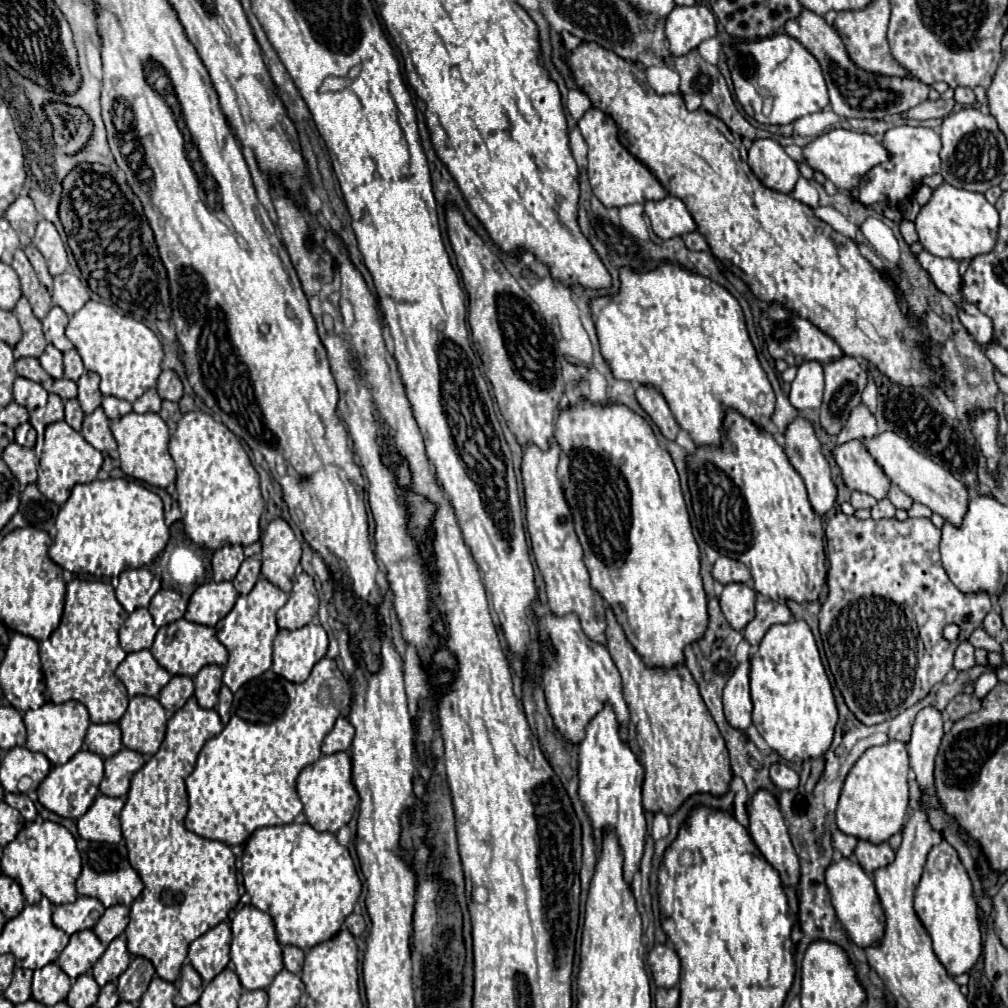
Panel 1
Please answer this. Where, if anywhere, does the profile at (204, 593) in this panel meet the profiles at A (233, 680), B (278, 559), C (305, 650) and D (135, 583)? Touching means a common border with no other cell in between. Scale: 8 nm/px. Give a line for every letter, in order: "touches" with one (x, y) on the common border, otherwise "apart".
A: touches (227, 612)
B: apart
C: apart
D: apart

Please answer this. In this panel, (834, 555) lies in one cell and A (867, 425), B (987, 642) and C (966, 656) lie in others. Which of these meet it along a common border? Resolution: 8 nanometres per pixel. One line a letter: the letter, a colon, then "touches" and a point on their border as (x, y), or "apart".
A: apart
B: touches (973, 631)
C: touches (955, 650)

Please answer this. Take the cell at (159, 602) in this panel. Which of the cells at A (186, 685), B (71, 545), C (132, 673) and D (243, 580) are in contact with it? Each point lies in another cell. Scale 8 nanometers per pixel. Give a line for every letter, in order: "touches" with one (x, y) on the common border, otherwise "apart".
A: apart
B: apart
C: apart
D: apart

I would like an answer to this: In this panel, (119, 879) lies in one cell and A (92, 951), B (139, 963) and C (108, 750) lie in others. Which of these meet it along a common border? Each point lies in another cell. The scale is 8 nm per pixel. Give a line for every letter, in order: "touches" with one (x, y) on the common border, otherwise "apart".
A: apart
B: apart
C: apart

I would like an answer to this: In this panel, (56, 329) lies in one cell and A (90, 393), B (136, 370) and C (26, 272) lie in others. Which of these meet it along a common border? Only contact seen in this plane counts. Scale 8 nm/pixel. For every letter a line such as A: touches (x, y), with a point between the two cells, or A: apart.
A: apart
B: touches (67, 336)
C: touches (47, 312)

